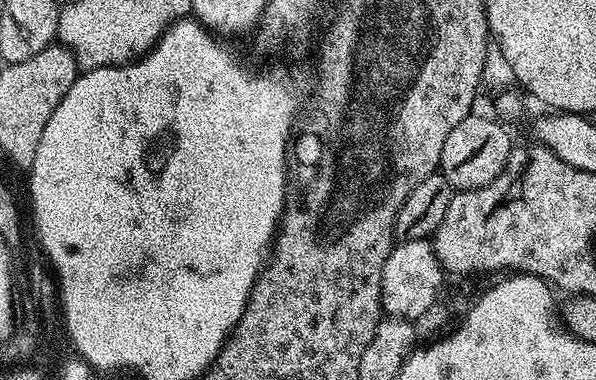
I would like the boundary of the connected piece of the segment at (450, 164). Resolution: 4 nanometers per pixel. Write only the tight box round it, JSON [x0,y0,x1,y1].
[439,113,515,191]

